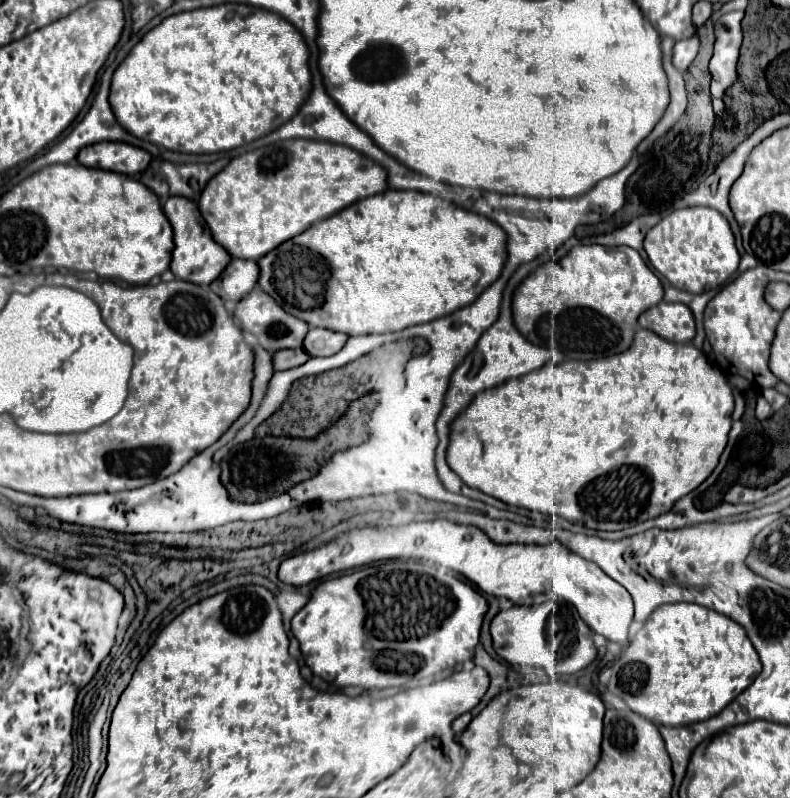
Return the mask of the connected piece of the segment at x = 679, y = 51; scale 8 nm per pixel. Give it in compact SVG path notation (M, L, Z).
M693 36L693 38L687 38L687 40L679 40L675 46L673 46L673 66L681 72L685 72L689 68L689 64L695 60L697 56L697 48L699 48L699 40Z

